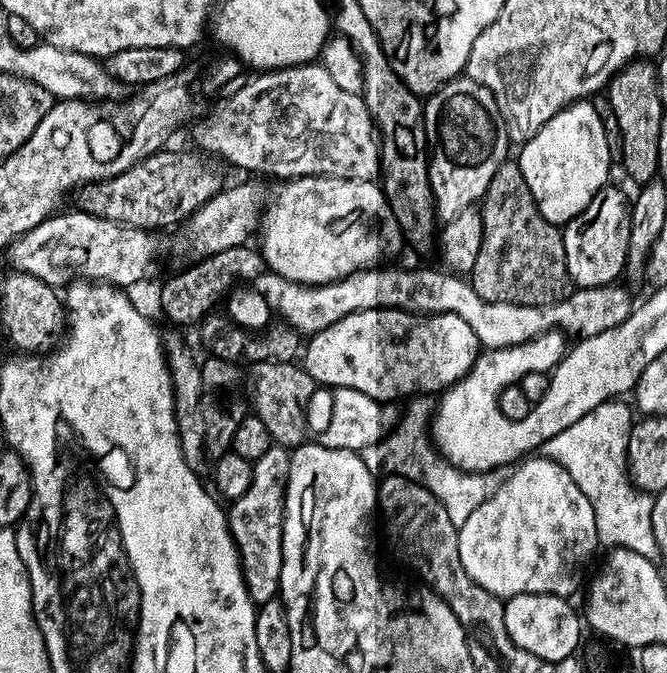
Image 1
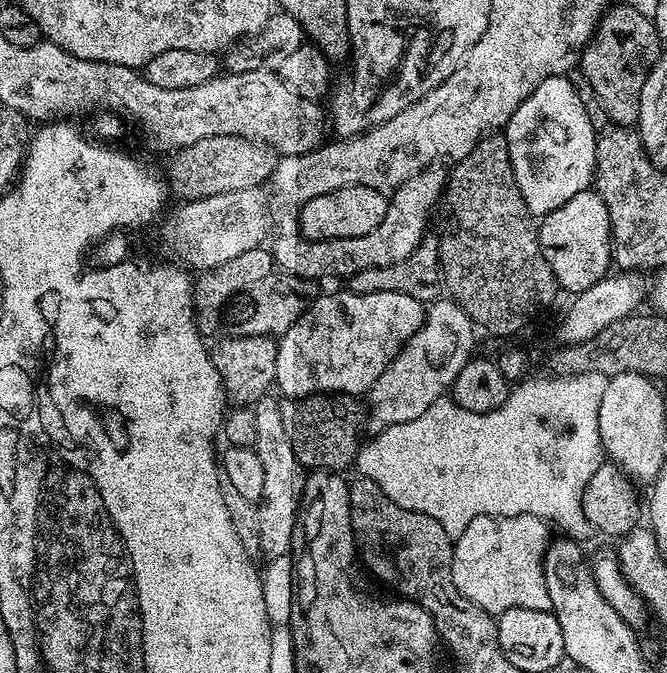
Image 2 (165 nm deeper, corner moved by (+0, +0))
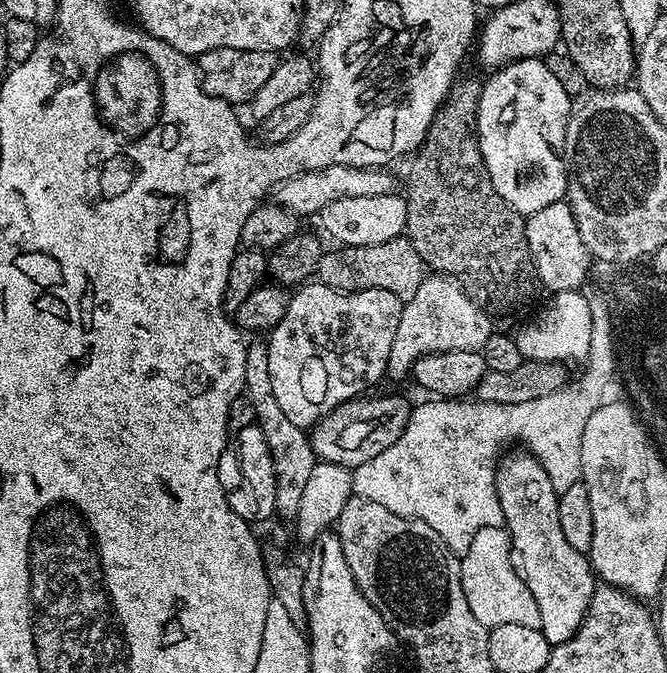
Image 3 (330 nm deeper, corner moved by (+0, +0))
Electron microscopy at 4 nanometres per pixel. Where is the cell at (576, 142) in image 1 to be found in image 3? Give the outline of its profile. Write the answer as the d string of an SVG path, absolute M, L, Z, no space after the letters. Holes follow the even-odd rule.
M540 58L516 60L489 76L492 77L483 81L481 98L478 100L476 140L490 174L490 182L494 182L494 190L498 190L504 201L521 214L531 214L564 200L568 195L568 166L562 149L568 129L568 117L574 111L573 97L562 90L561 84L554 79L554 74L550 74Z

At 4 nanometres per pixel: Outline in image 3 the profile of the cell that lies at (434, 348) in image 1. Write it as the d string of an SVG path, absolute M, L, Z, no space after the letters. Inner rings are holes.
M308 282L297 287L288 297L286 314L271 329L267 337L268 361L270 362L270 382L274 386L274 398L278 398L278 407L286 413L286 418L294 422L294 426L308 430L317 420L321 420L327 412L332 412L339 404L345 404L347 400L355 400L361 394L367 393L371 384L376 384L380 379L385 379L386 362L390 358L390 345L394 342L394 333L398 330L398 318L402 318L404 305L398 297L390 294L390 290L362 290L361 292L336 292L319 282Z

